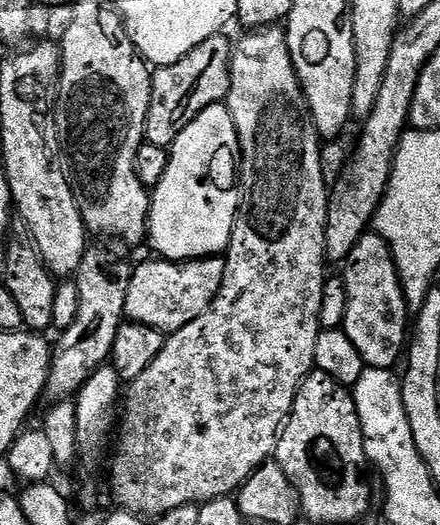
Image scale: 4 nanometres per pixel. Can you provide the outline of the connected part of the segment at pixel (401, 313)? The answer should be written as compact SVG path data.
M367 234L356 242L352 254L344 262L344 279L348 290L348 310L344 314L342 328L352 338L356 350L360 350L360 358L368 368L395 367L397 360L403 359L408 348L408 333L412 328L412 312L406 303L406 296L402 293L402 283L398 277L398 268L394 265L394 255L386 245L386 239L377 234Z

